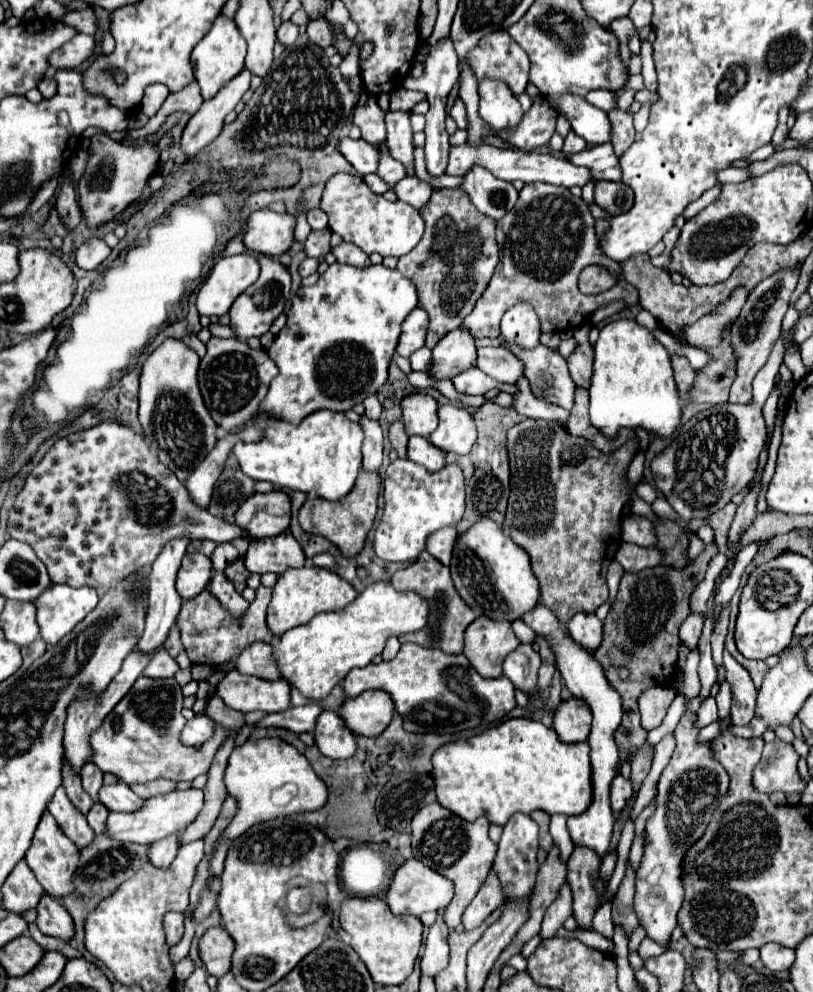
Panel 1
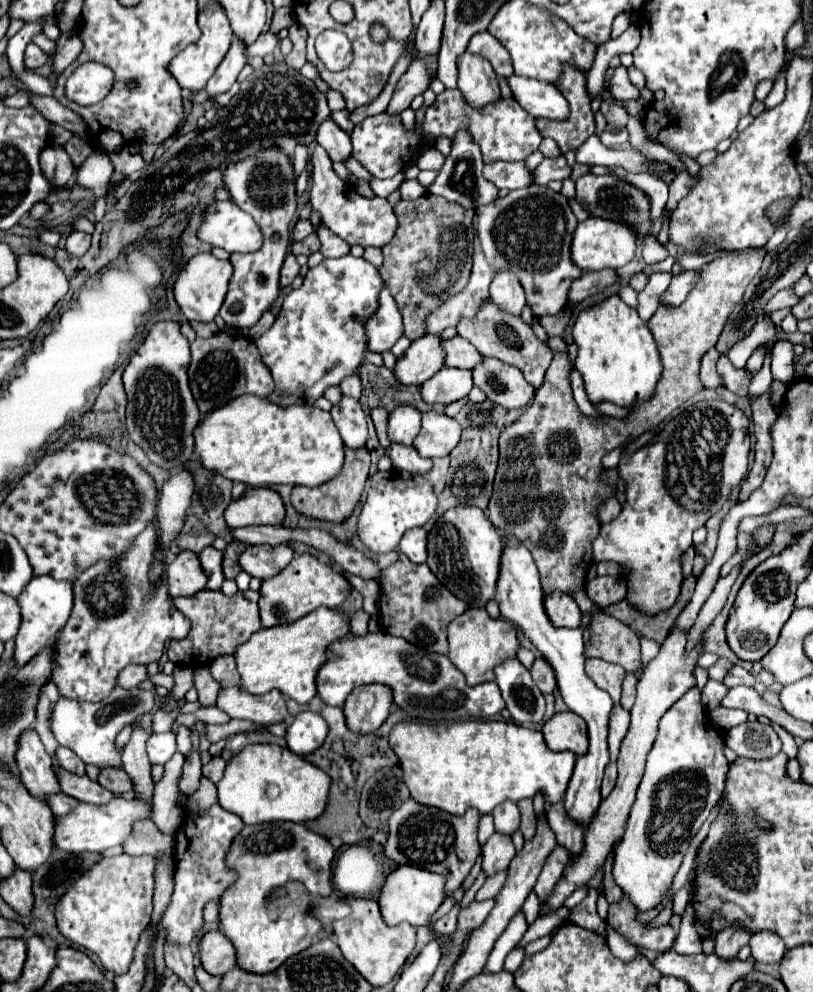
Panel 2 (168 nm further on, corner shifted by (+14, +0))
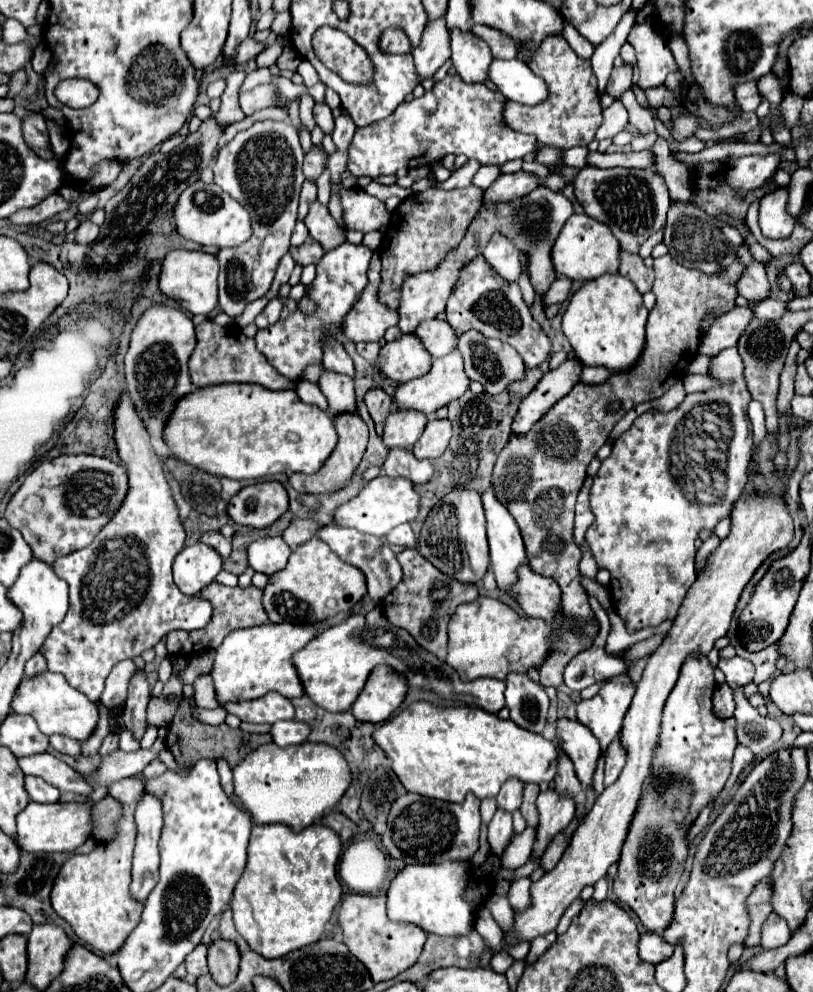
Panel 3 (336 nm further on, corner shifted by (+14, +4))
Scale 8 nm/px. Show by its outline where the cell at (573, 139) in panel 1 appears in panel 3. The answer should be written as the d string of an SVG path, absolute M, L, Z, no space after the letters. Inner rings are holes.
M552 34L540 42L532 54L532 60L528 60L528 66L546 82L548 98L536 106L524 106L508 100L504 104L506 124L516 132L536 136L536 140L544 146L554 146L560 150L588 146L602 124L602 108L596 94L596 76L592 72L590 60L576 56L576 52L560 34Z

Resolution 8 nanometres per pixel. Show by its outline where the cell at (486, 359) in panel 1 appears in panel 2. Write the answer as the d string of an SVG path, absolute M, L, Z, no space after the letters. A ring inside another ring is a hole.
M456 336L452 340L442 340L444 350L446 350L446 366L450 368L464 368L472 370L478 364L482 364L482 354L464 338Z

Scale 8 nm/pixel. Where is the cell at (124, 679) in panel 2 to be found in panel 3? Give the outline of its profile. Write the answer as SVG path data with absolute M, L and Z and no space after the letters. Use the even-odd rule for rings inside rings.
M122 660L118 662L112 672L106 678L106 688L100 696L100 702L106 708L122 708L126 702L126 690L128 690L128 676L136 670L132 660Z

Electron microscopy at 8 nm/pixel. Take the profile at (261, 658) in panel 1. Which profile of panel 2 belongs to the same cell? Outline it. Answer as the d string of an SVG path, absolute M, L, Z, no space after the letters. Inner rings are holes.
M224 654L220 658L216 658L210 664L210 672L214 676L214 680L220 682L220 686L236 686L240 684L240 674L236 670L236 662L232 654Z

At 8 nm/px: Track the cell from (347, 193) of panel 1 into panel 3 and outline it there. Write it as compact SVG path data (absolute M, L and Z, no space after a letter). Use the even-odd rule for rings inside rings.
M336 188L340 192L342 208L344 208L344 222L348 230L360 230L360 232L372 232L380 230L390 222L390 214L386 206L376 200L374 196L366 194L362 188Z

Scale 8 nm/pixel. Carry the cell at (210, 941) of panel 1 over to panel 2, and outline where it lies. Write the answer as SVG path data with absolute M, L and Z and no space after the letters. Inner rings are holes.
M220 930L206 932L198 942L198 952L202 968L214 976L224 976L234 968L234 946Z

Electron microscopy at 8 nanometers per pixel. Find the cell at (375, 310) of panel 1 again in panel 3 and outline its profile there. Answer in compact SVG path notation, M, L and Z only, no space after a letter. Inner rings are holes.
M348 240L336 246L334 250L326 252L324 258L316 264L316 280L312 282L312 298L320 304L320 310L312 316L304 316L302 312L290 314L286 320L278 320L276 324L258 330L256 334L256 346L266 356L266 360L286 378L300 380L302 370L310 364L322 364L322 340L326 334L338 336L340 332L340 320L344 320L344 314L352 308L352 304L360 298L360 292L364 290L368 278L368 260L372 256L372 250L364 244L350 244Z

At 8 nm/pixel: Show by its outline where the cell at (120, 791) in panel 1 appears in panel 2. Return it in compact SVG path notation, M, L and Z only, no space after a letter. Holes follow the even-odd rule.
M62 768L58 770L58 782L64 794L86 802L86 804L108 804L114 794L108 792L106 788L100 788L98 782L92 782L88 776L72 776L70 772L64 772Z

